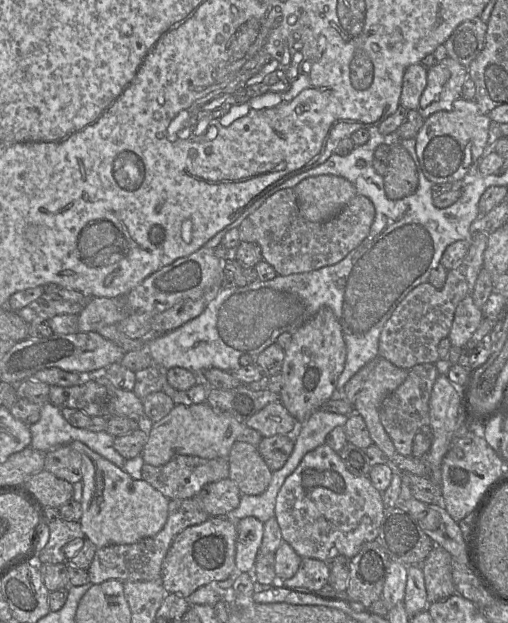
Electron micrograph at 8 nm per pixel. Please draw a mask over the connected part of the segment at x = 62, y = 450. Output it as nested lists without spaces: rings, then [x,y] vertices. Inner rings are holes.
[[[69,445],[54,448],[46,453],[44,470],[75,484],[82,481],[83,461]]]

